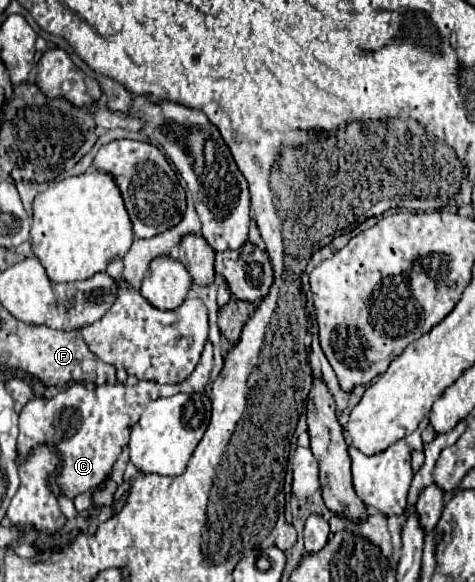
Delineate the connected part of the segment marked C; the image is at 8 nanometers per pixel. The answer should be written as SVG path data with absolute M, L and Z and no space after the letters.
M207 342L201 360L191 372L191 376L173 386L161 386L155 382L137 382L135 386L125 386L117 382L87 390L83 384L73 384L67 390L59 392L55 398L33 398L19 412L19 456L27 458L33 448L41 444L55 446L57 454L61 456L61 492L69 498L89 492L97 488L111 472L113 464L117 462L117 456L121 454L121 448L129 444L131 426L137 424L147 404L163 396L173 396L177 392L203 392L209 380L209 372L213 368L213 361L213 346L211 342Z

